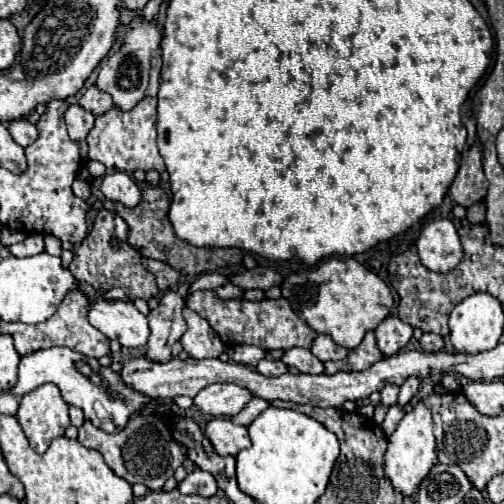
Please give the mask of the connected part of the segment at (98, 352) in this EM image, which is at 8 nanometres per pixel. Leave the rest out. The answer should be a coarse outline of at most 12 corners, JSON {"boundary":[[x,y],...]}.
{"boundary":[[70,290],[40,324],[4,322],[20,356],[68,346],[92,358],[110,340],[88,322],[86,294]]}

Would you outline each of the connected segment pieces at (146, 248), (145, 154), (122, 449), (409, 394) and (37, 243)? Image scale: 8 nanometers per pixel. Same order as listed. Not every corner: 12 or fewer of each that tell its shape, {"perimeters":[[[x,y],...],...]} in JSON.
{"perimeters":[[[146,186],[114,204],[128,244],[182,276],[242,264],[236,248],[192,248],[168,220],[170,198]],[[152,54],[144,100],[96,116],[90,160],[108,172],[158,170],[156,92],[162,54]],[[152,402],[118,434],[90,422],[78,442],[130,484],[160,490],[186,454],[170,404]],[[408,378],[400,386],[400,408],[416,396],[418,378]],[[40,234],[26,236],[24,242],[8,246],[16,258],[44,252]]]}

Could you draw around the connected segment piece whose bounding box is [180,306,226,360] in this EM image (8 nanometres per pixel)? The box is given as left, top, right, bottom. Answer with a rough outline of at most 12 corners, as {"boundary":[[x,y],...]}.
{"boundary":[[184,306],[188,330],[180,338],[190,358],[218,358],[220,336]]}

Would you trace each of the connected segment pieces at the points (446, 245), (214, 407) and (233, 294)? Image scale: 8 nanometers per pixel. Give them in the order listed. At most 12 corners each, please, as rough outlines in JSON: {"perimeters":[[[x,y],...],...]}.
{"perimeters":[[[450,220],[430,222],[416,246],[432,272],[450,272],[464,256]],[[210,384],[194,404],[212,416],[236,416],[252,398],[238,384]],[[224,284],[216,288],[222,300],[240,298],[242,290],[234,284]]]}

